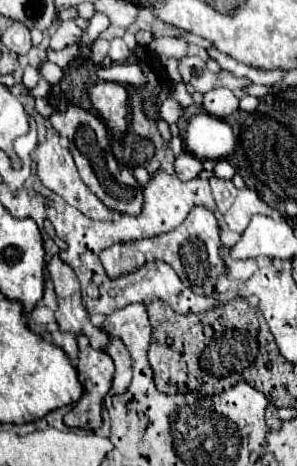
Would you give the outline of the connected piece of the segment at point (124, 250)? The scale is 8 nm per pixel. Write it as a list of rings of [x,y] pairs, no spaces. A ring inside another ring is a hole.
[[[195,207],[187,219],[173,231],[163,233],[153,239],[133,241],[133,243],[119,243],[109,249],[105,249],[99,259],[107,271],[109,279],[117,279],[125,273],[133,273],[141,269],[141,265],[149,261],[165,261],[175,269],[175,273],[181,277],[183,285],[193,289],[193,293],[209,297],[215,291],[217,279],[227,273],[227,265],[221,259],[221,239],[219,239],[219,223],[211,211],[205,207]]]

